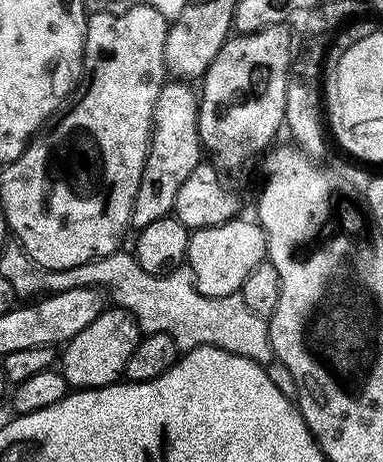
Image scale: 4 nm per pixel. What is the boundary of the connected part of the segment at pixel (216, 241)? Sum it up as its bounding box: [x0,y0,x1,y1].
[185,220,266,297]

